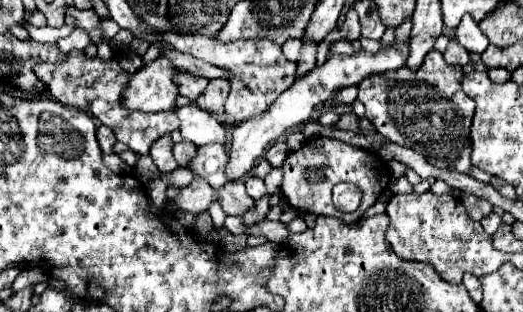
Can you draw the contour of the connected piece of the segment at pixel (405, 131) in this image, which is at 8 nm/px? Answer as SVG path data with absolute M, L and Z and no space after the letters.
M431 50L417 70L405 66L397 72L385 72L385 76L369 76L369 80L363 80L359 84L359 100L365 106L365 116L381 136L425 154L433 166L445 164L451 170L469 174L473 168L469 130L475 104L463 92L461 80L463 70L445 64L443 54Z

